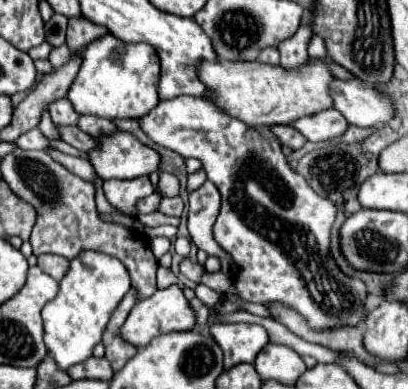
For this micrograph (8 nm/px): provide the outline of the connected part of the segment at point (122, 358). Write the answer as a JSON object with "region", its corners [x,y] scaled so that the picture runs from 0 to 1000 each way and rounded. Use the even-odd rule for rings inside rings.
{"region":[[[319,743],[319,753],[294,774],[289,794],[275,805],[275,815],[265,825],[265,841],[255,851],[250,882],[260,892],[260,923],[275,933],[279,959],[289,959],[338,907],[338,892],[324,892],[324,882],[314,882],[294,866],[294,841],[304,835],[319,794],[328,784],[333,784],[333,748]]]}

